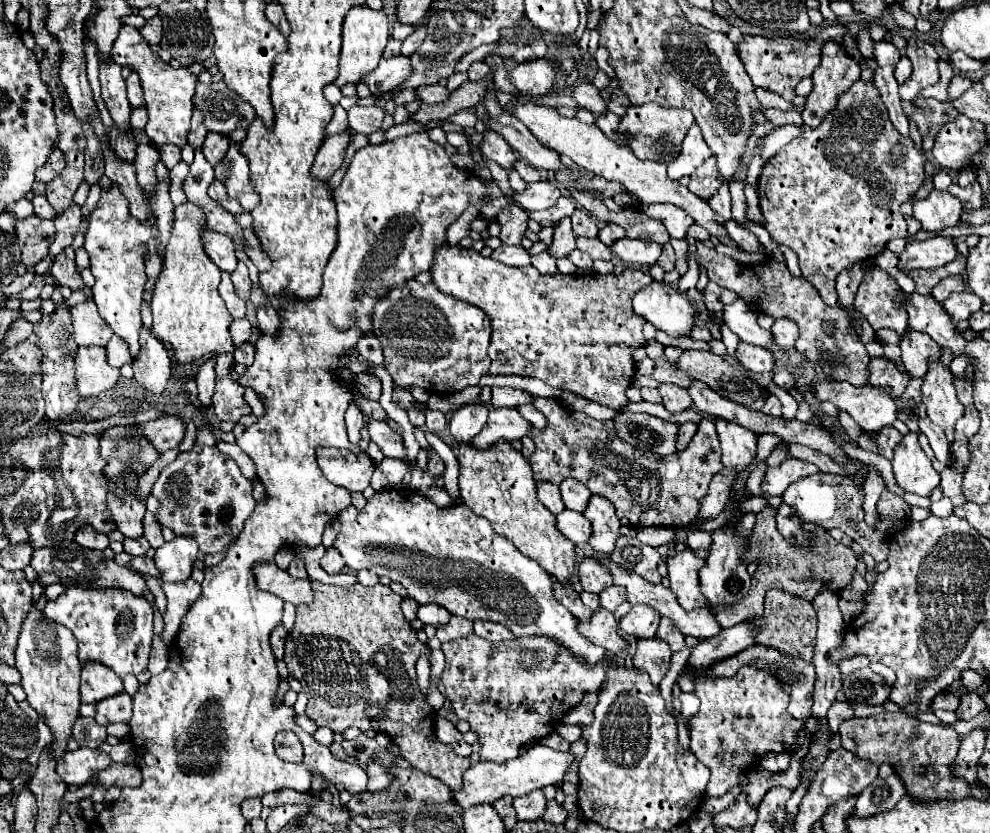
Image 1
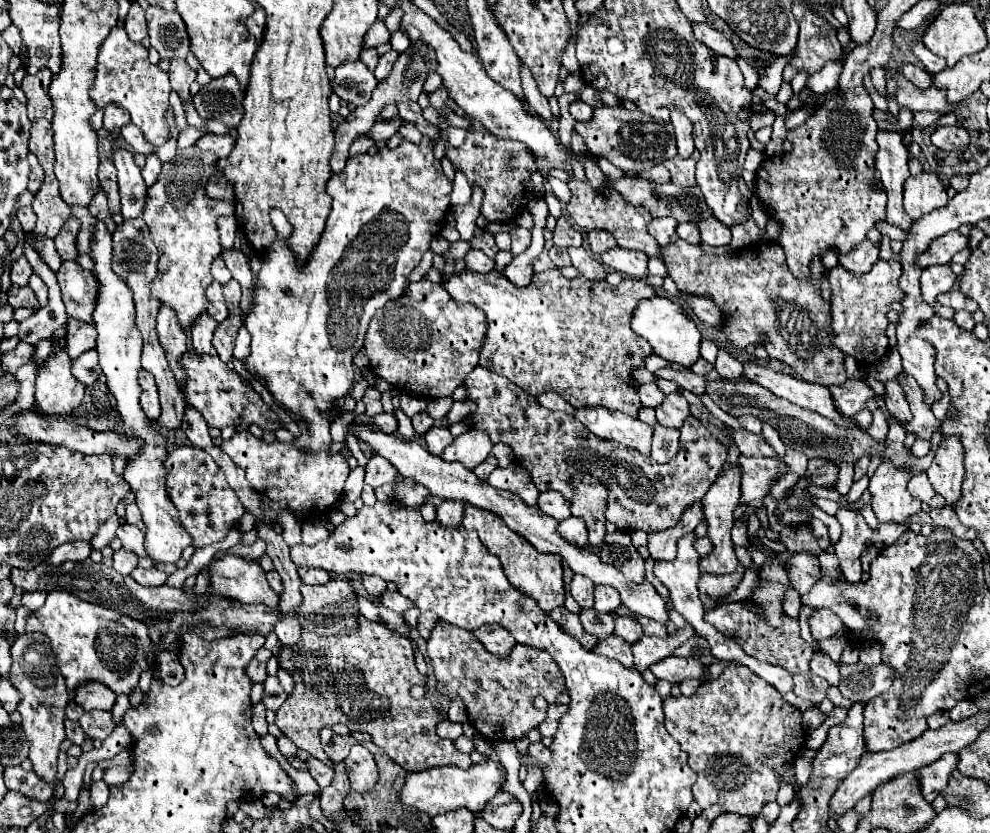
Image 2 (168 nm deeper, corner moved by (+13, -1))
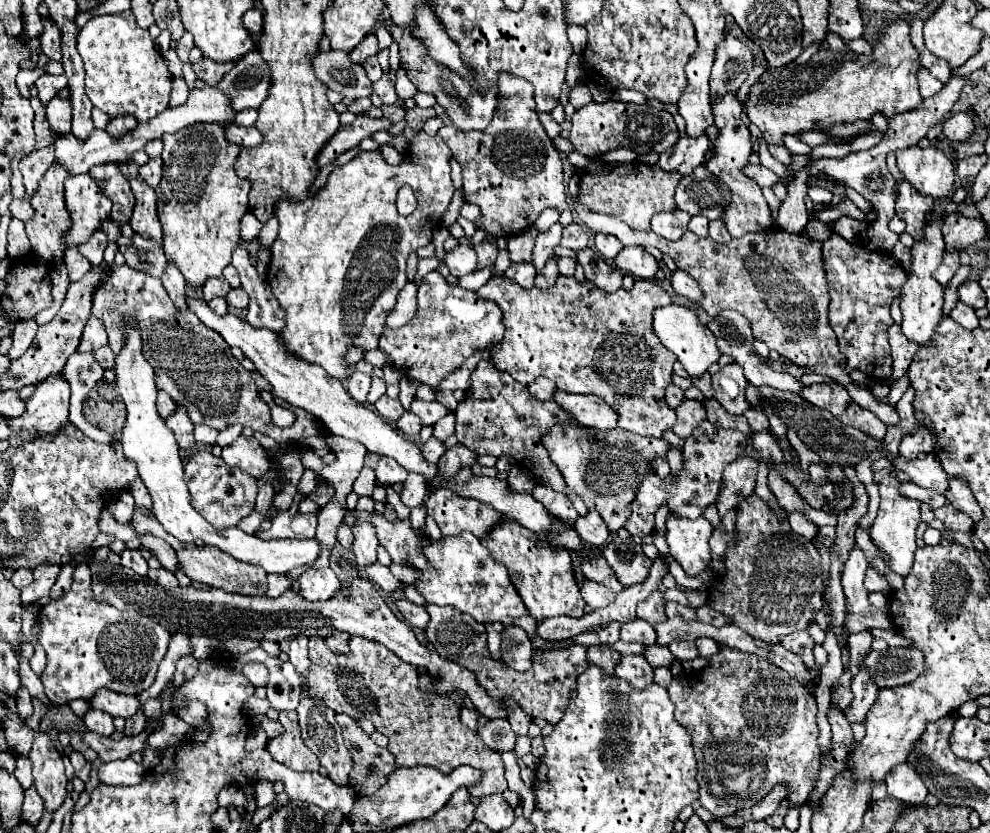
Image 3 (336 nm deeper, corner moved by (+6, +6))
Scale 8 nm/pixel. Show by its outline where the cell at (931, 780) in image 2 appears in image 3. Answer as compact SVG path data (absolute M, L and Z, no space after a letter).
M910 764L894 766L894 770L890 770L890 774L886 776L886 786L888 786L888 796L898 798L906 804L916 804L916 806L924 804L928 796L924 780L920 778L918 770L914 770L914 766Z

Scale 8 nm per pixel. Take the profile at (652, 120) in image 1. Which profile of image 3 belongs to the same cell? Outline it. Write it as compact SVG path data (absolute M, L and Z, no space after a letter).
M606 100L600 104L592 102L592 104L576 110L572 116L570 142L574 144L574 148L578 152L582 152L586 156L606 154L616 148L630 148L640 156L648 154L648 152L662 154L664 150L672 148L678 140L680 140L680 130L674 122L674 116L658 106Z

